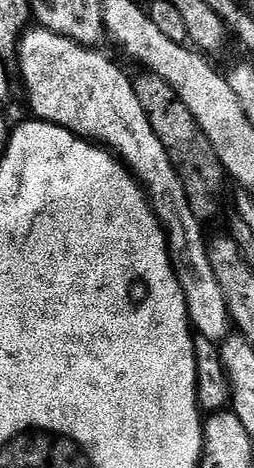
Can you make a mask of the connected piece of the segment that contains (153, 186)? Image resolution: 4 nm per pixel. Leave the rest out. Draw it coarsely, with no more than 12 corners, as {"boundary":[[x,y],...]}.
{"boundary":[[27,29],[37,121],[109,150],[166,234],[193,333],[232,323],[204,224],[134,78],[98,48]]}

